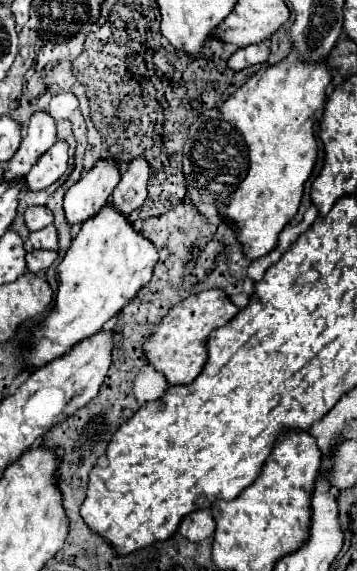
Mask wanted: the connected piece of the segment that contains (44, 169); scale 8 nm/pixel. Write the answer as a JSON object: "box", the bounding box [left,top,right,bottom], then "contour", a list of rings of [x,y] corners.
{"box":[26,143,68,191],"contour":[[[54,143],[26,175],[26,189],[42,191],[56,183],[68,169],[68,145]]]}

